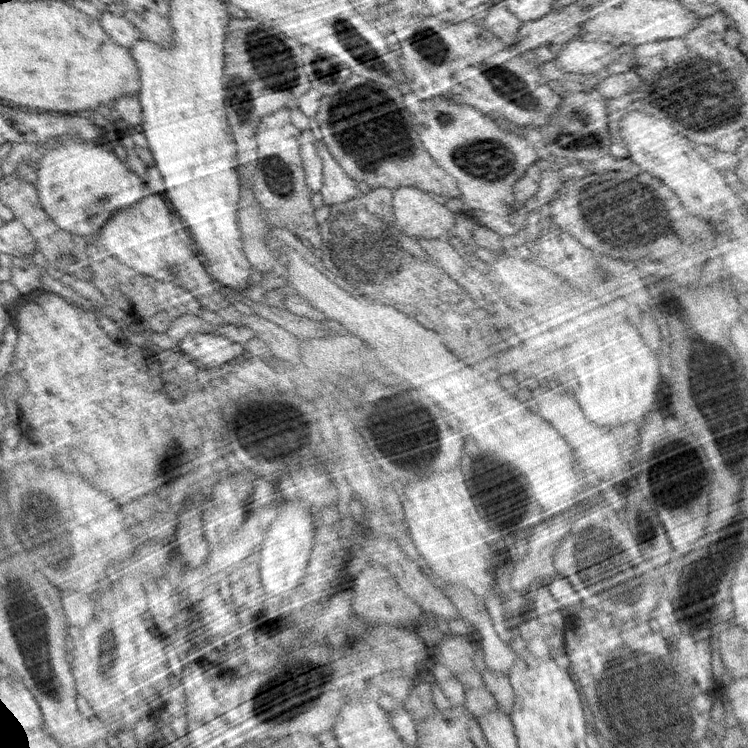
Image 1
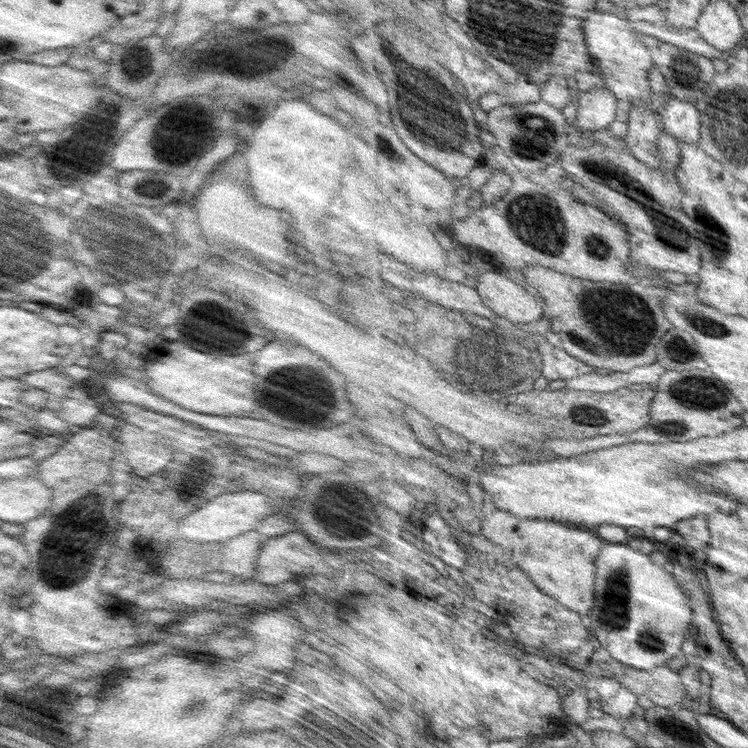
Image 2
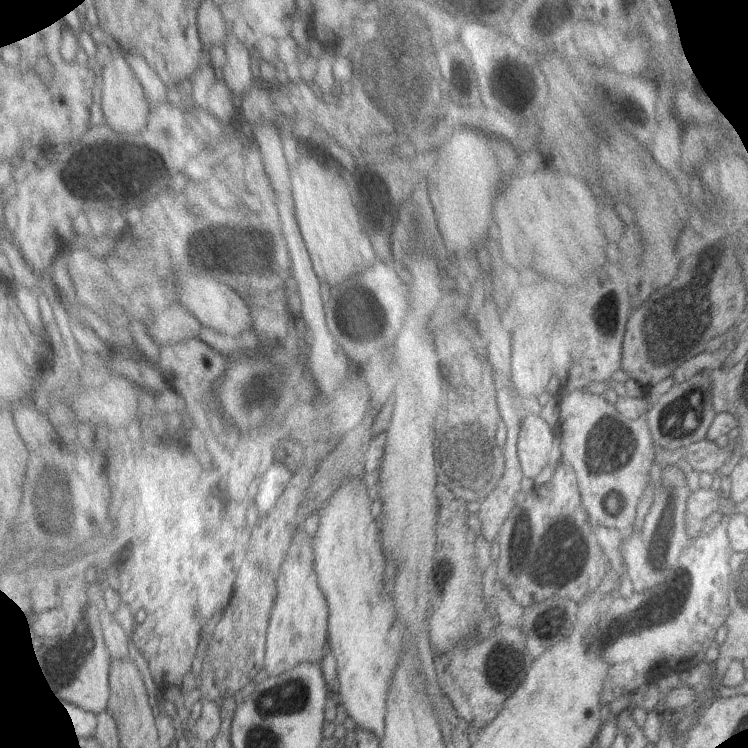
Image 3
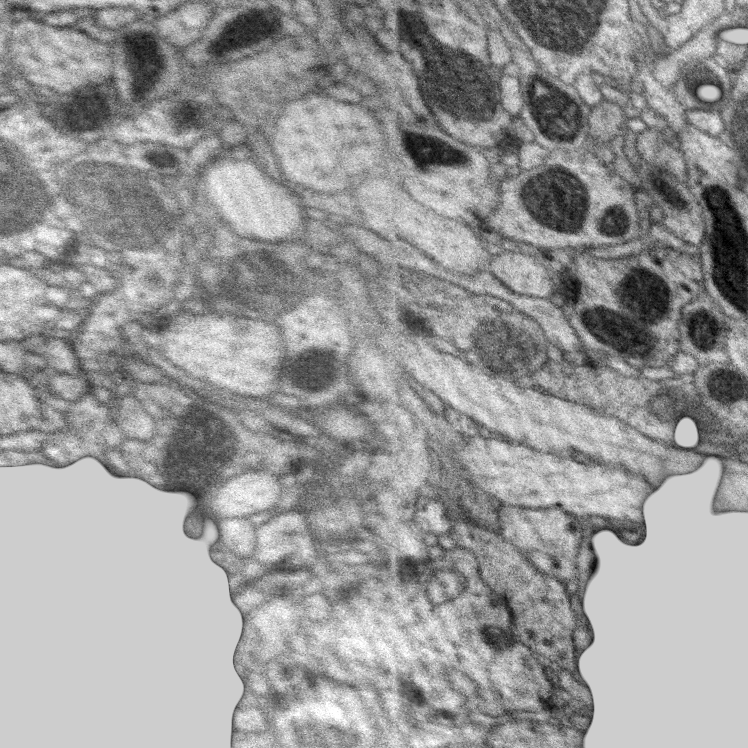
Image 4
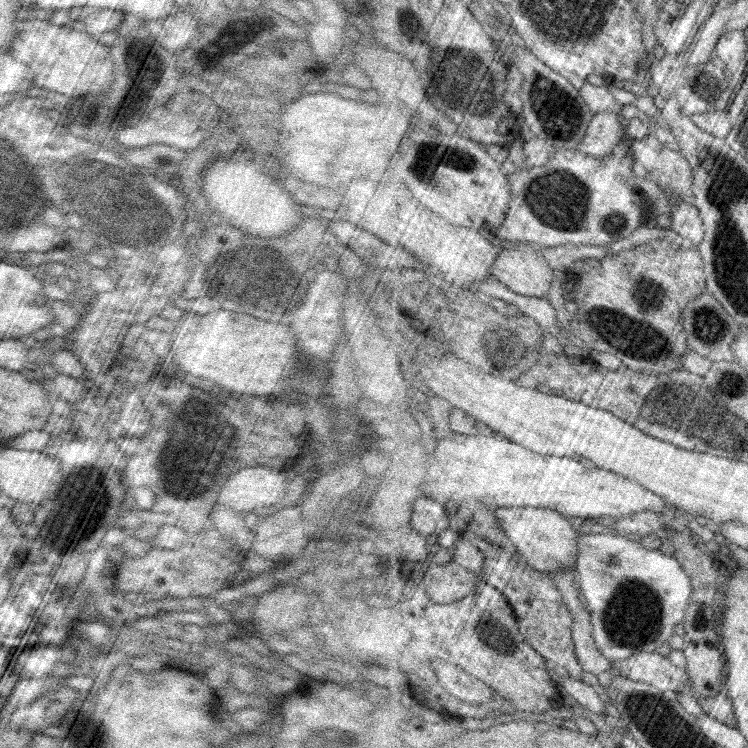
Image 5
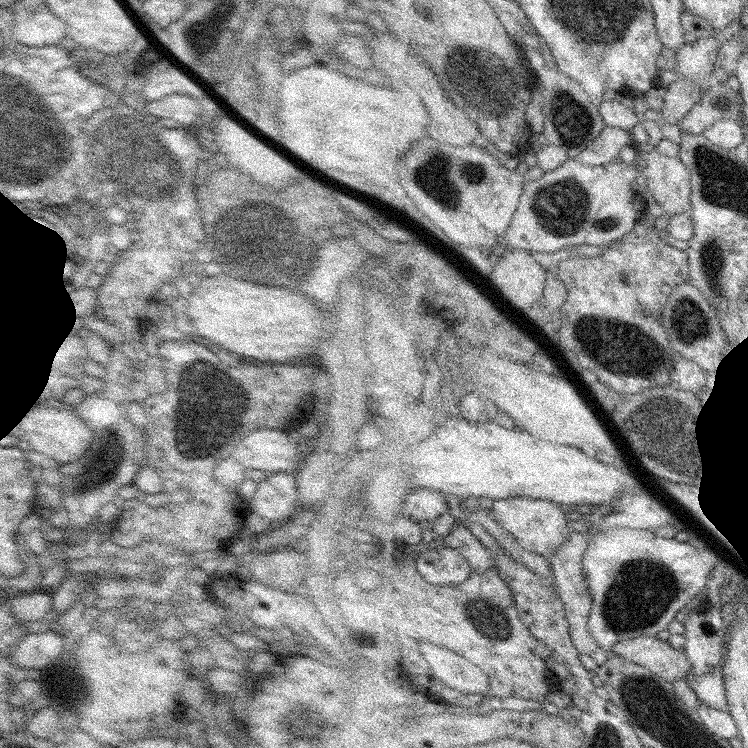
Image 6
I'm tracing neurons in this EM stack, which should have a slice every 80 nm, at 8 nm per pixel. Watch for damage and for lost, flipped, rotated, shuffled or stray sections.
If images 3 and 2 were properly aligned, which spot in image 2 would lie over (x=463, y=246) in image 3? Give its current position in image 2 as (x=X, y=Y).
(x=283, y=251)

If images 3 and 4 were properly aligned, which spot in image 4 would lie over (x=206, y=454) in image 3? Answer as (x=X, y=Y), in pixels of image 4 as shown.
(x=370, y=569)

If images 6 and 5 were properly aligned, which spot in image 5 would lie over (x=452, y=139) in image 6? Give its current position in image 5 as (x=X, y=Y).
(x=443, y=135)

